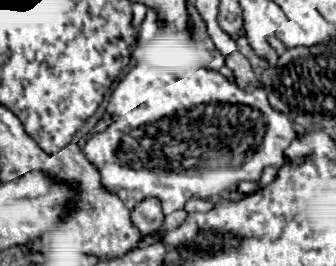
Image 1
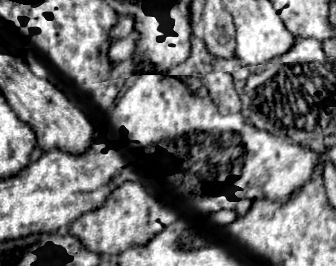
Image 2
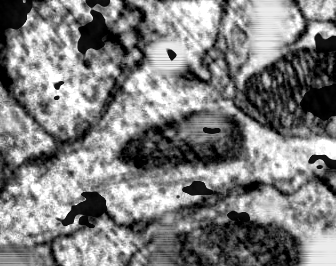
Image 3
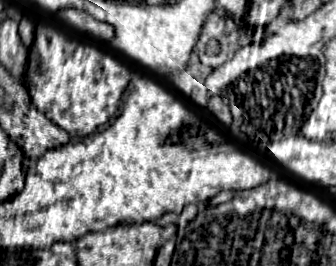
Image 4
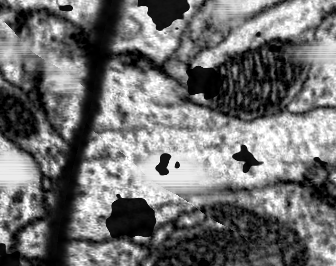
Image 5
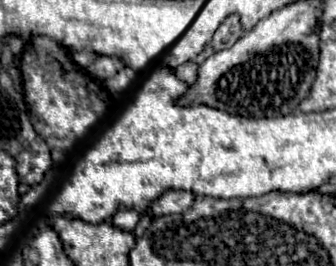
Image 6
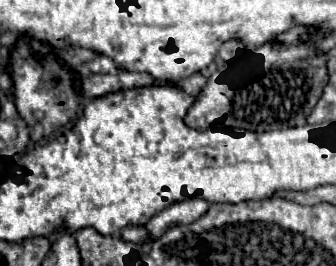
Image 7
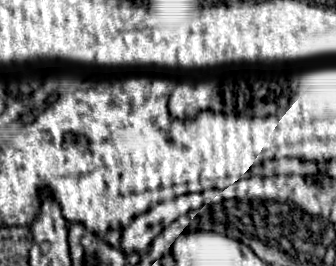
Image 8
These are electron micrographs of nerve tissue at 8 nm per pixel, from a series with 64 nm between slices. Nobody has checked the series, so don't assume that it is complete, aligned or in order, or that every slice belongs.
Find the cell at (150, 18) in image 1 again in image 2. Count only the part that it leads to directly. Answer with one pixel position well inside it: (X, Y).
(125, 49)

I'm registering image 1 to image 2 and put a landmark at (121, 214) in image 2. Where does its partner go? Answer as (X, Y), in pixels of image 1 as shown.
(106, 229)

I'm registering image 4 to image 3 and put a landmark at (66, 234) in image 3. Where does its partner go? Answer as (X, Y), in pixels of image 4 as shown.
(86, 232)

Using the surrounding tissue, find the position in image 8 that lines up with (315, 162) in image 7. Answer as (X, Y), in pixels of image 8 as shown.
(324, 130)

